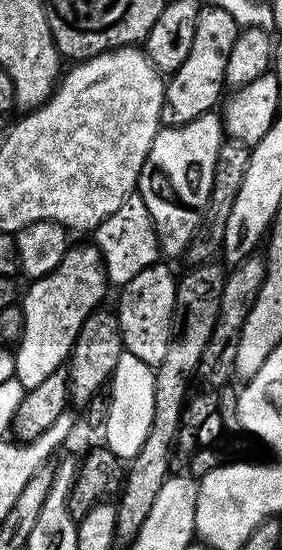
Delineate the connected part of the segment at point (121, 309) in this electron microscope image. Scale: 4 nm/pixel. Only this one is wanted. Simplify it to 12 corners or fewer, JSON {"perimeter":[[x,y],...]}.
{"perimeter":[[157,262],[121,285],[125,351],[164,362],[178,280]]}

